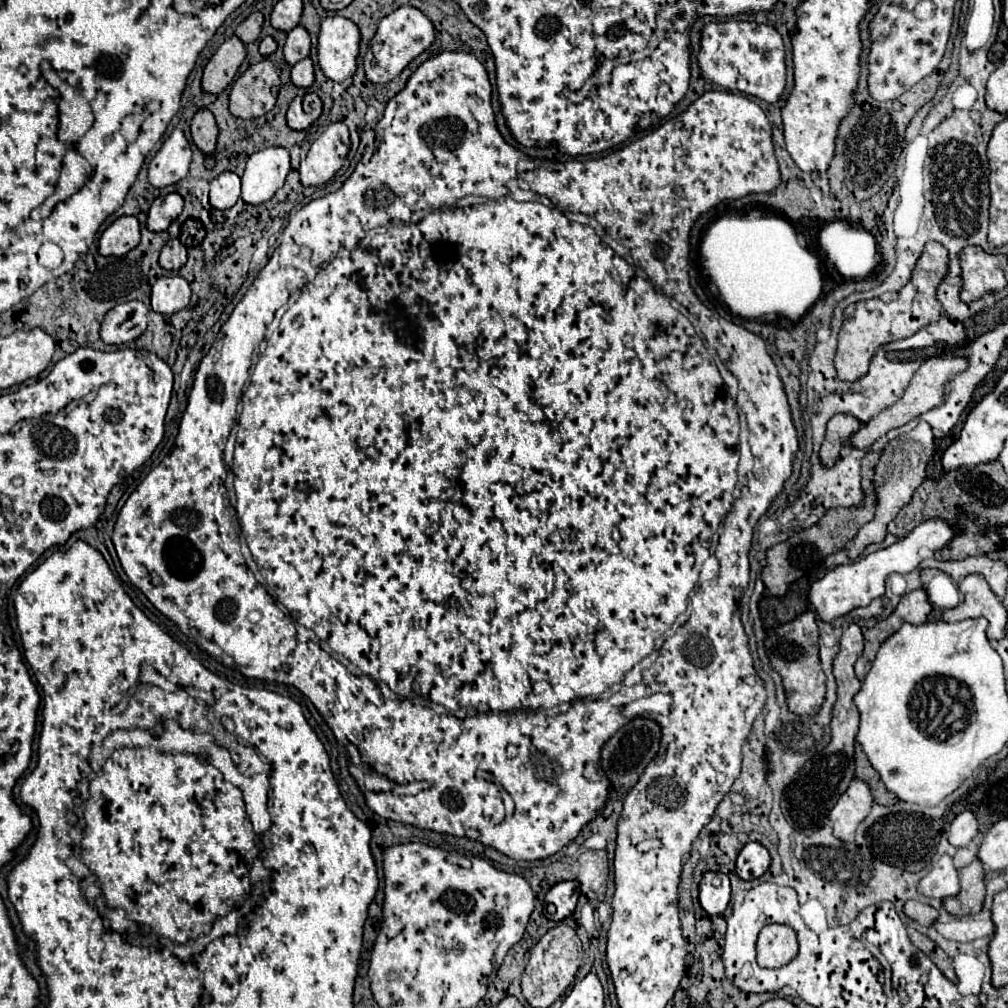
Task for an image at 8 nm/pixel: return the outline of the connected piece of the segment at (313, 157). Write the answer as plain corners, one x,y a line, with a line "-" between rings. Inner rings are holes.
331,123
313,143
305,157
305,163
301,163
301,183
305,187
311,185
323,185
327,183
345,163
345,157
349,153
349,129
345,123

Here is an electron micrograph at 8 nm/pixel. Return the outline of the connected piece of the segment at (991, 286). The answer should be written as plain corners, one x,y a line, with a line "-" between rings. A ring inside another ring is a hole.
969,245
961,253
961,299
965,303
971,303
979,297
983,297
989,291
997,291
1005,287
1003,277
1003,265
1007,263
1005,255
1001,253
987,253
979,249
977,245

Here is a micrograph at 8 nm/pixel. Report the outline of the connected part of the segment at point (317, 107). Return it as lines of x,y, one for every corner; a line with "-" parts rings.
315,93
295,97
287,109
287,123
291,129
307,129
321,115
321,99

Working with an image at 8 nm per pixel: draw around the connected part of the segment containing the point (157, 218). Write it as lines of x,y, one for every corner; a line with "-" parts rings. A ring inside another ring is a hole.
169,193
163,197
157,197
149,209
149,217
147,217
147,229
149,231
165,231
175,217
181,213
183,209
183,199
179,193

